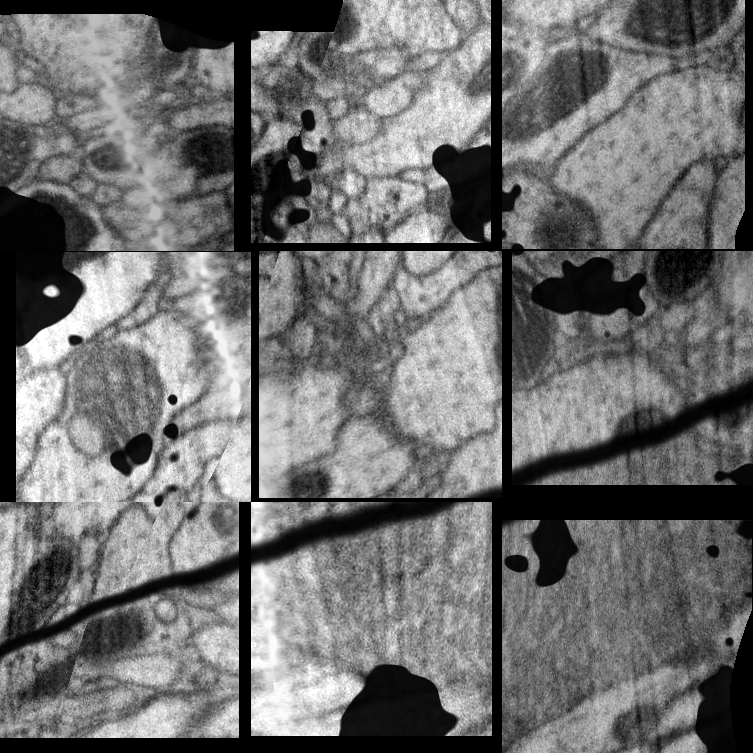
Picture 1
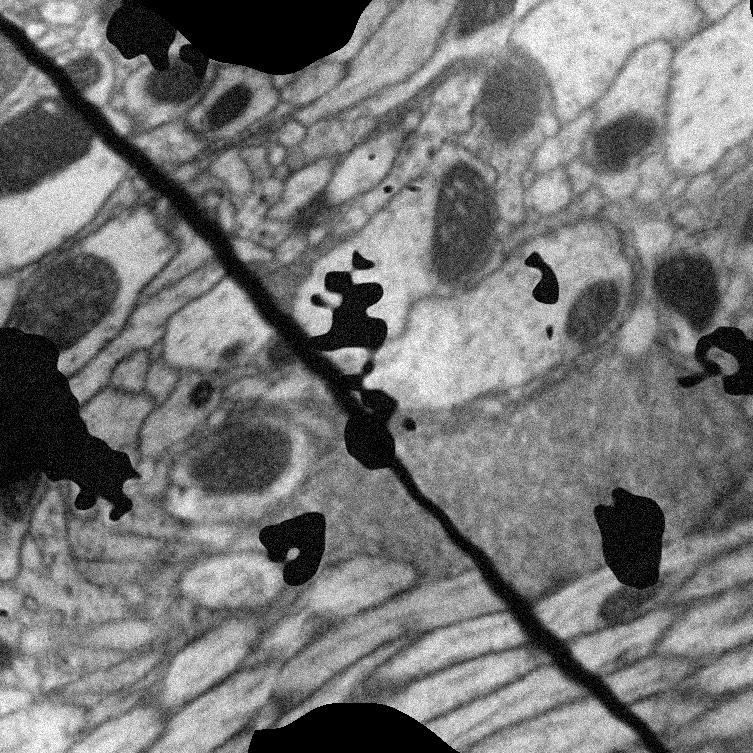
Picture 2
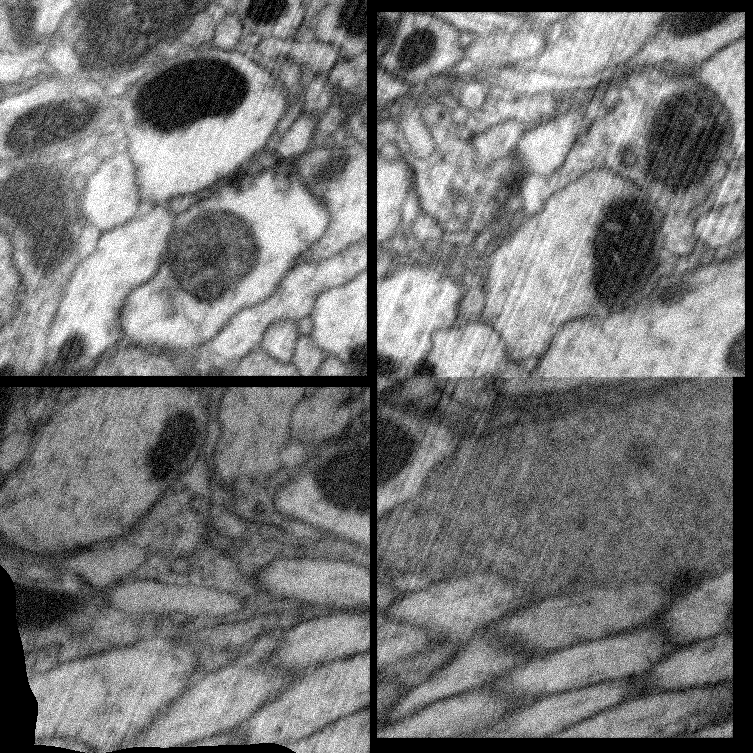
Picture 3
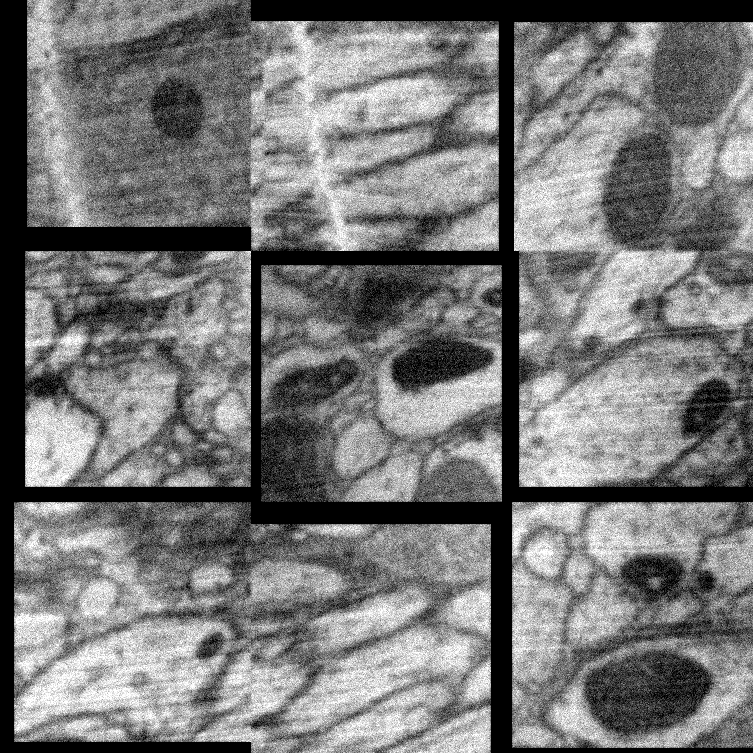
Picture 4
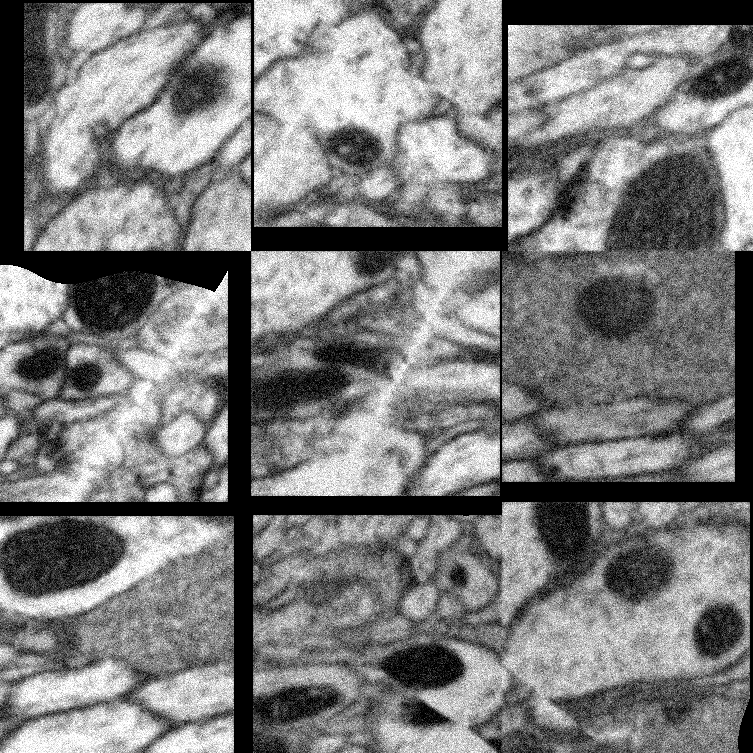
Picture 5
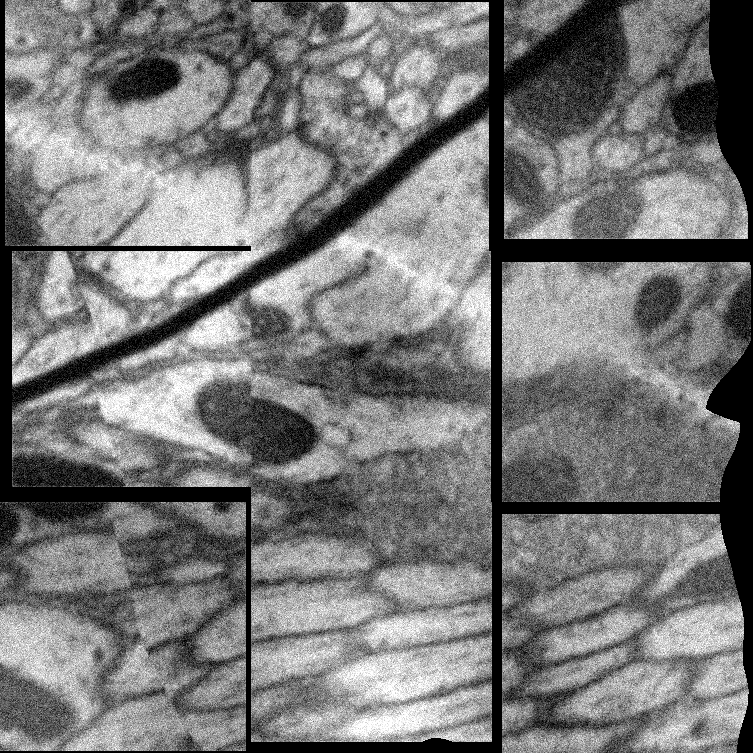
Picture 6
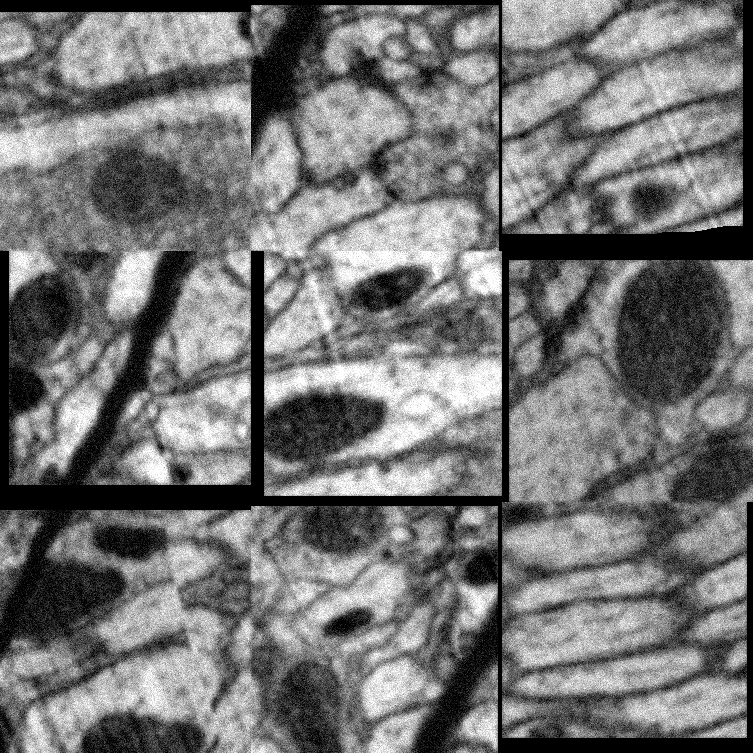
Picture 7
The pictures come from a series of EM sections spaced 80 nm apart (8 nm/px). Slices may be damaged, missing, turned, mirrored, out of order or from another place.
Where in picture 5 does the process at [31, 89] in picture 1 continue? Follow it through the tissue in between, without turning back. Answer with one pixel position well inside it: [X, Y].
[378, 526]

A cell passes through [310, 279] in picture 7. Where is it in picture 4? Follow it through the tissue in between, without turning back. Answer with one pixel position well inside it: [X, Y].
[596, 621]

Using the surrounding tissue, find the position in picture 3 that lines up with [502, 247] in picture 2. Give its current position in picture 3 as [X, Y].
[652, 278]

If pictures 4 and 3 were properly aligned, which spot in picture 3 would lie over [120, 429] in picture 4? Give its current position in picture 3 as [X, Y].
[360, 208]

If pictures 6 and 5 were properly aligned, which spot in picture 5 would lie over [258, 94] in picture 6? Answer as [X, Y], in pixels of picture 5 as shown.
[24, 434]

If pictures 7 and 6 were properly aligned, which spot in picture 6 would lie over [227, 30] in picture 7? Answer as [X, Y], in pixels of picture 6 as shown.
[634, 307]

